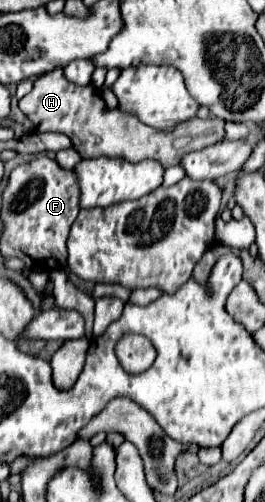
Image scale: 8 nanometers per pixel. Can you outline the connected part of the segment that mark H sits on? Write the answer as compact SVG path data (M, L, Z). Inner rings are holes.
M54 69L46 75L40 75L34 81L34 87L28 95L20 99L20 111L32 121L34 129L40 133L60 131L70 137L72 147L78 151L82 159L92 157L120 157L126 161L142 161L154 159L162 167L180 165L180 159L186 151L194 151L194 147L206 147L208 141L216 143L226 137L224 121L218 117L208 119L188 119L174 127L174 131L160 131L146 123L142 123L134 113L122 109L108 109L100 93L94 85L76 85L64 77L62 69ZM208 129L212 135L208 137Z

